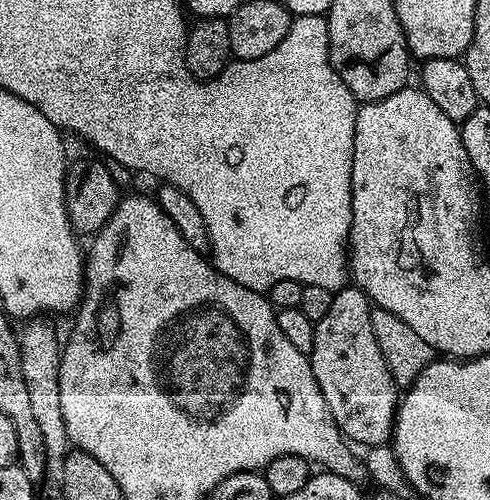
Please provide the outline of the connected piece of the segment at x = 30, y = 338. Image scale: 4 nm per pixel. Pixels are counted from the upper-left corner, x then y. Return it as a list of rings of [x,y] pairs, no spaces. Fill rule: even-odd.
[[[31,319],[18,334],[19,350],[21,351],[21,375],[25,375],[25,387],[29,387],[29,400],[33,416],[37,418],[37,428],[45,438],[47,452],[48,482],[59,483],[62,479],[62,467],[69,452],[69,437],[67,441],[67,417],[65,406],[61,399],[59,386],[59,355],[61,352],[61,337],[55,334],[55,329],[47,319]]]

